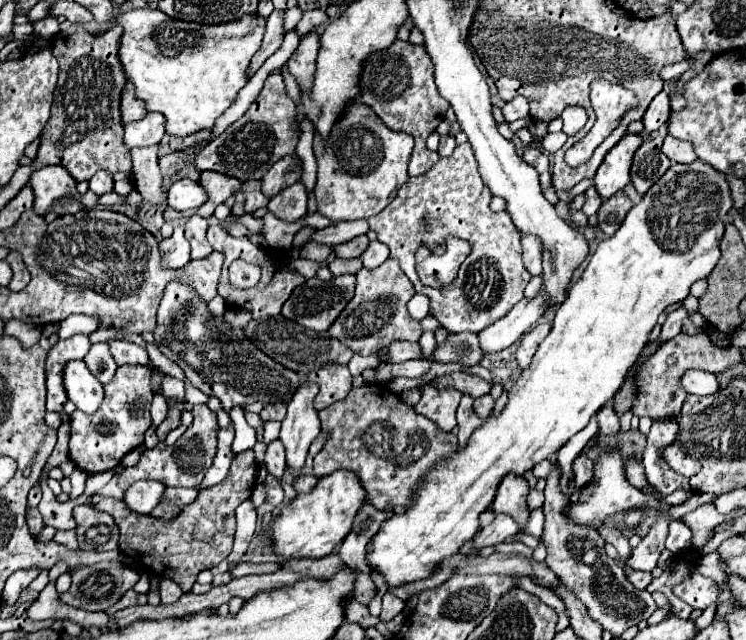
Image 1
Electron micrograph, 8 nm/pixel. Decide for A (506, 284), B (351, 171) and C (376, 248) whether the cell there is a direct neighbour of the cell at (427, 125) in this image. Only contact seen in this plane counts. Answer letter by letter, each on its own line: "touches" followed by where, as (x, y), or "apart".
A: touches (425, 172)
B: touches (391, 129)
C: apart

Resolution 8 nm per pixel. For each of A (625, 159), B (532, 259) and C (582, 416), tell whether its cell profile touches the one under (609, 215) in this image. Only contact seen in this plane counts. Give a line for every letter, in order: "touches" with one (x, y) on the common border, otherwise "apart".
A: touches (612, 194)
B: apart
C: touches (620, 224)

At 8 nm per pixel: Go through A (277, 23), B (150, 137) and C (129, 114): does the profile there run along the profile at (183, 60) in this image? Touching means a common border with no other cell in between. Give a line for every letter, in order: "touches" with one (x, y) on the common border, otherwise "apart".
A: touches (258, 48)
B: touches (162, 115)
C: touches (138, 96)

